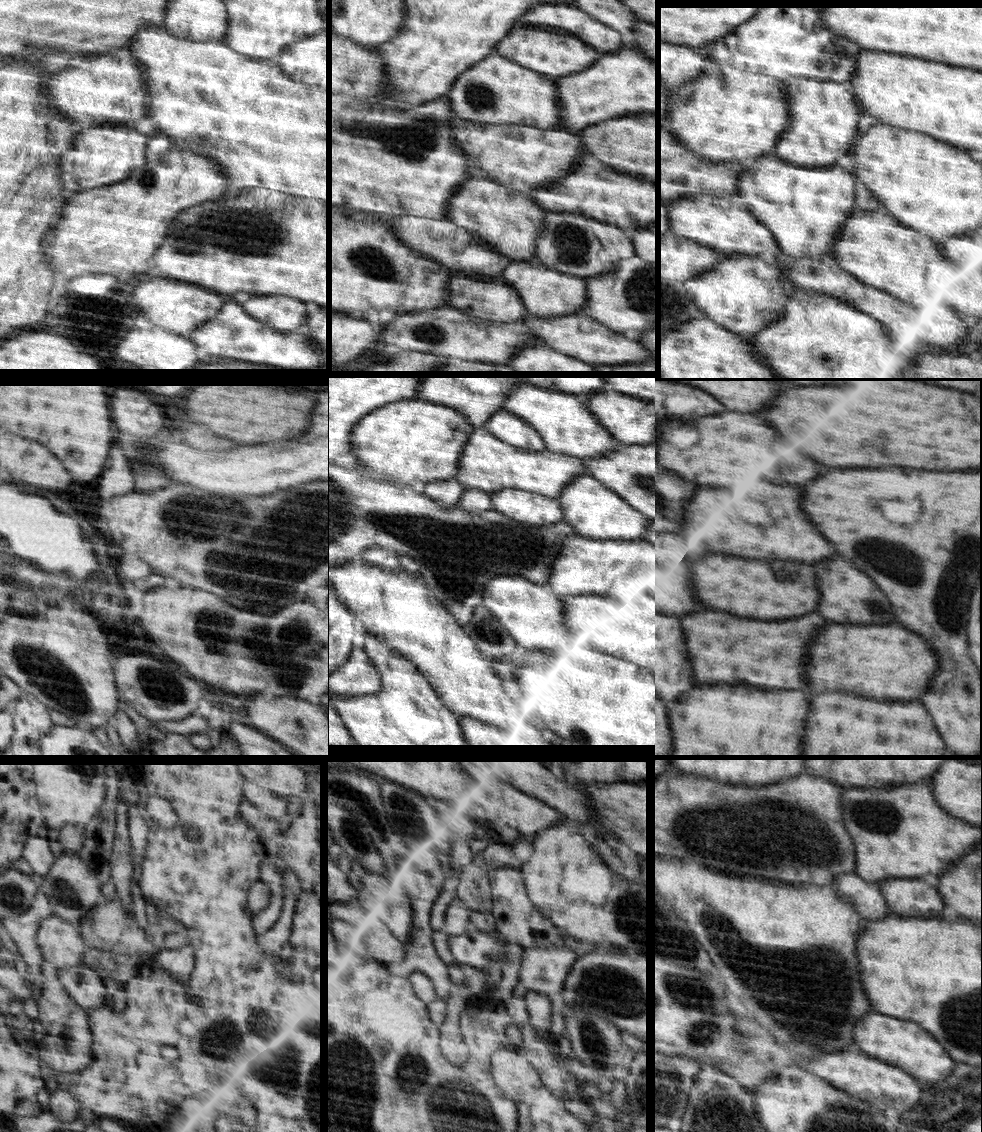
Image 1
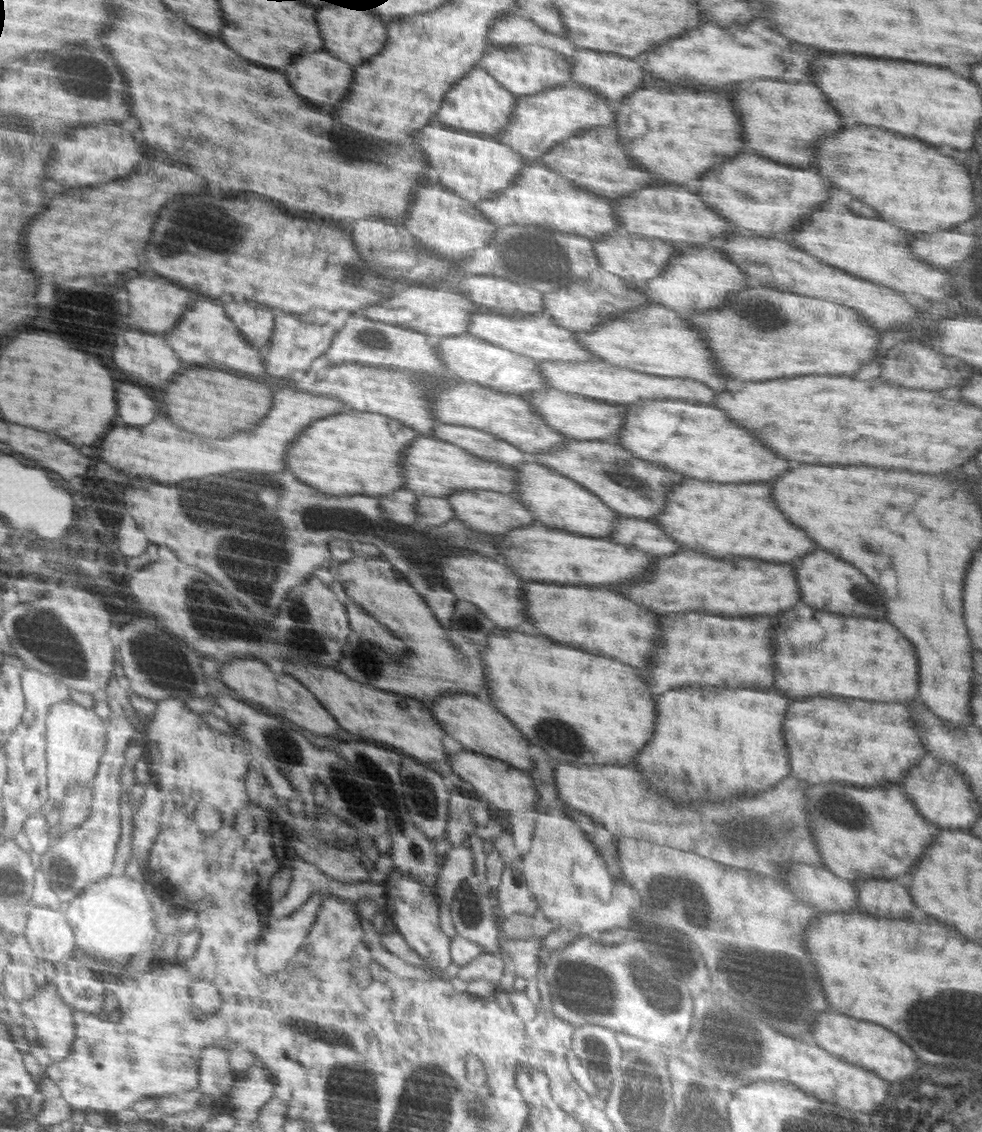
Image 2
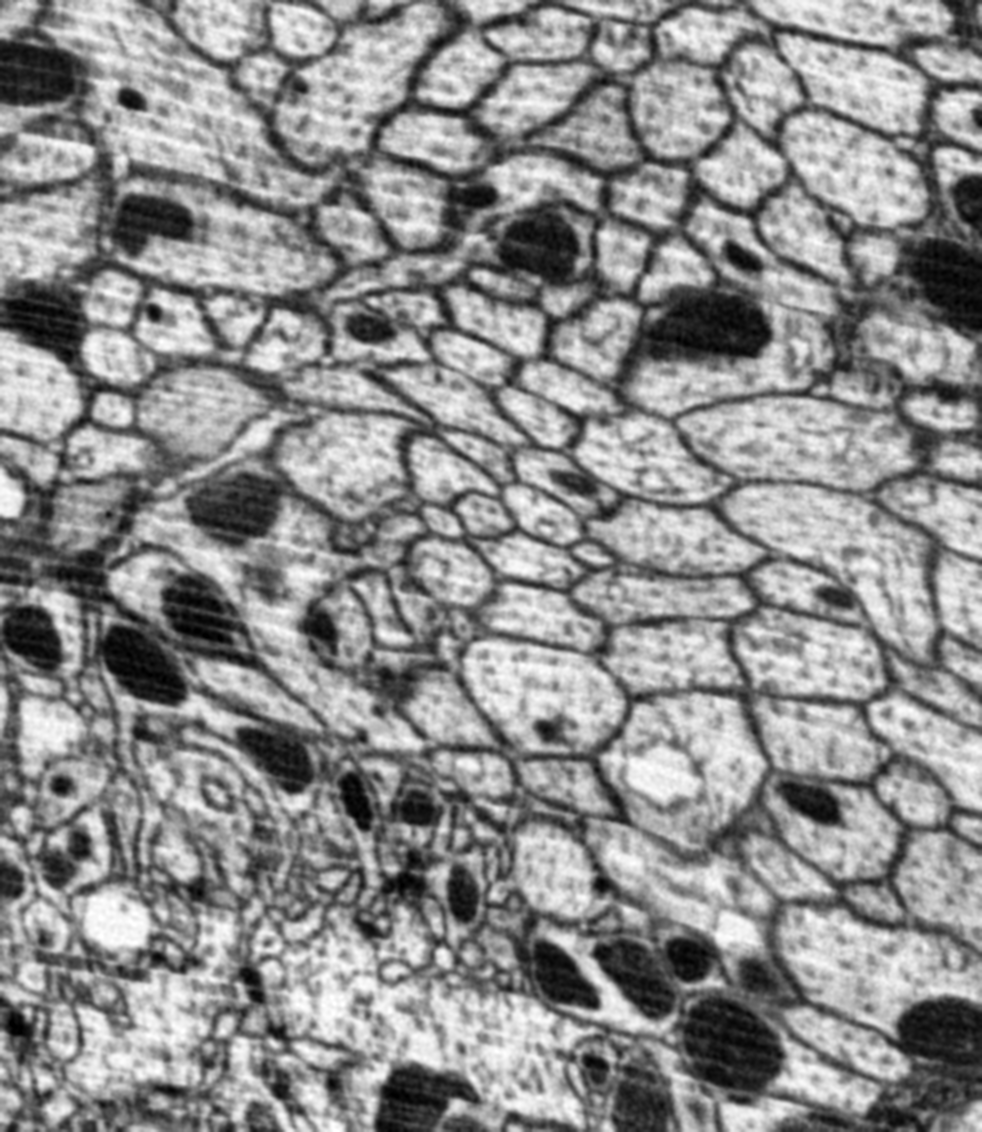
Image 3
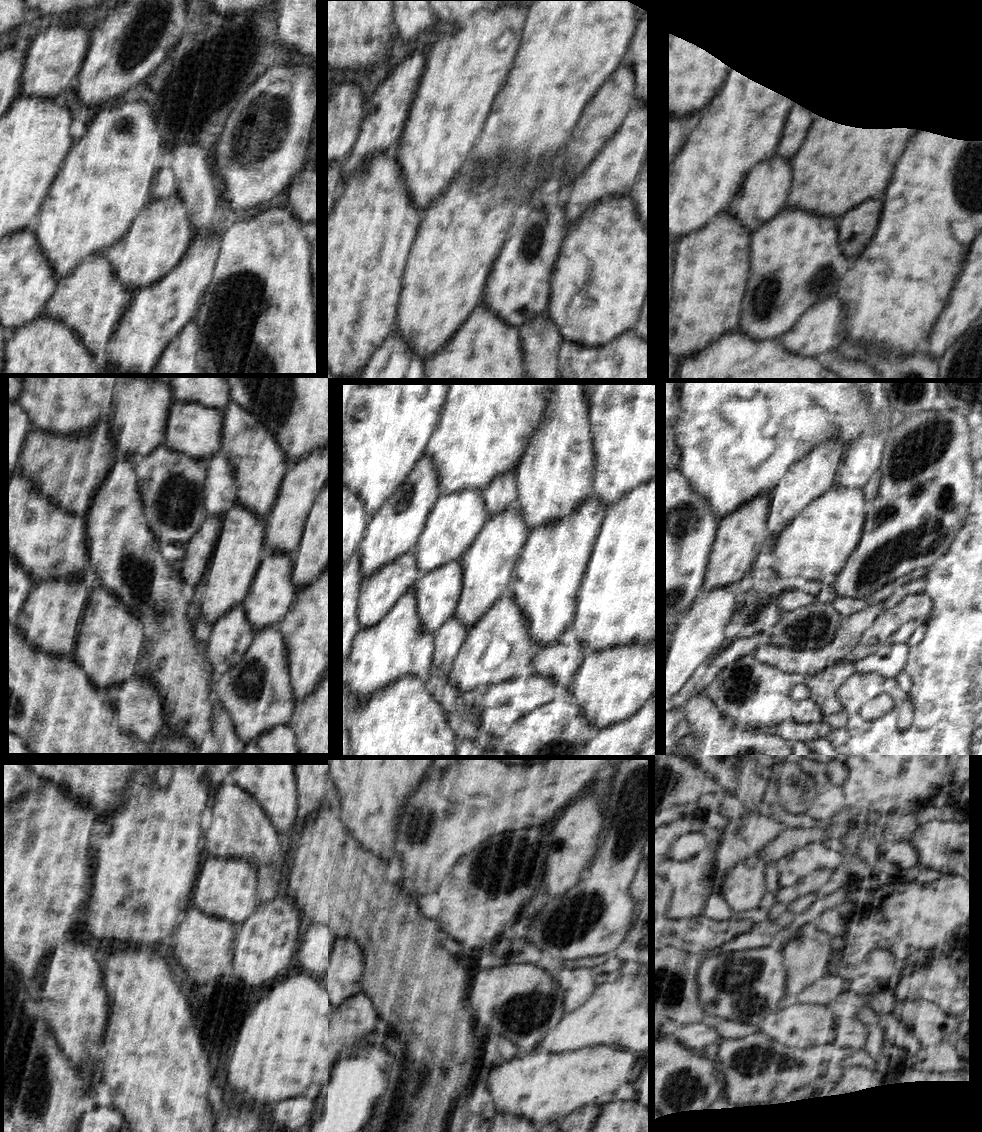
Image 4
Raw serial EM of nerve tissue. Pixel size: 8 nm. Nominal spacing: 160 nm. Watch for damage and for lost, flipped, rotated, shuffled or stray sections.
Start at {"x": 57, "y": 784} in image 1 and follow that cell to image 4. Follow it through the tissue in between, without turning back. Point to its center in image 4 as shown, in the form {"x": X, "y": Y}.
{"x": 617, "y": 1013}

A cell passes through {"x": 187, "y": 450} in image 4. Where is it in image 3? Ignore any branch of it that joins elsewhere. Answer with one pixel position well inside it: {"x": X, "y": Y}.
{"x": 622, "y": 256}

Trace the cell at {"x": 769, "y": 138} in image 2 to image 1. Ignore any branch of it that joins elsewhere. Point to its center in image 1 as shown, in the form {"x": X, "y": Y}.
{"x": 825, "y": 115}

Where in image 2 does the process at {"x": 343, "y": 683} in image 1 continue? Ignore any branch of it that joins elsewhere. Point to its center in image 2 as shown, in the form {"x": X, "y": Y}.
{"x": 435, "y": 667}

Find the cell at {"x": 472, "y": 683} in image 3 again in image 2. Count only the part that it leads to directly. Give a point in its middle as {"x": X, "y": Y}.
{"x": 581, "y": 707}

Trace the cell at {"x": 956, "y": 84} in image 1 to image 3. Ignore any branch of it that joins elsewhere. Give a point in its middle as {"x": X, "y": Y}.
{"x": 882, "y": 92}

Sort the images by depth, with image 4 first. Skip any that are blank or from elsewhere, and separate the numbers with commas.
4, 3, 2, 1

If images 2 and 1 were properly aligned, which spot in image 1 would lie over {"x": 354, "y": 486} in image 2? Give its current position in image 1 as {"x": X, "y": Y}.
{"x": 385, "y": 482}

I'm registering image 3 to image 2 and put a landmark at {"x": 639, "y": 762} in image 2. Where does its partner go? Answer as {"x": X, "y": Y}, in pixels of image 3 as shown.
{"x": 634, "y": 748}

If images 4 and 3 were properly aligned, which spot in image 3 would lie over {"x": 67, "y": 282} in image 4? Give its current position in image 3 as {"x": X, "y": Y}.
{"x": 738, "y": 132}

